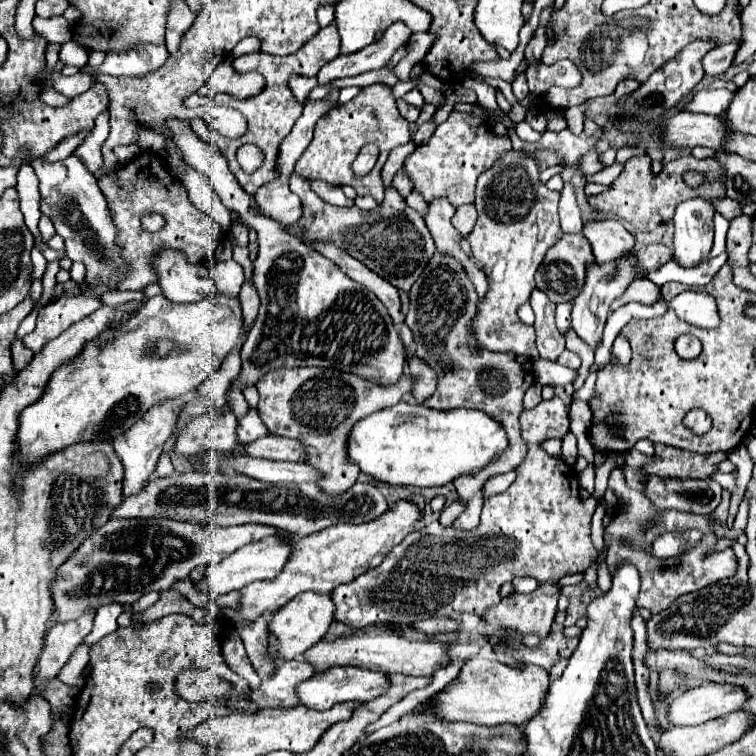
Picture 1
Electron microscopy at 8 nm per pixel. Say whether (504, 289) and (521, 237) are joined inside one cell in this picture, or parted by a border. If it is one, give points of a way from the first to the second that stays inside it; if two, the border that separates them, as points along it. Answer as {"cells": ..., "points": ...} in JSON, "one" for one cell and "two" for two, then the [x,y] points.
{"cells":"one","points":[[513,263]]}

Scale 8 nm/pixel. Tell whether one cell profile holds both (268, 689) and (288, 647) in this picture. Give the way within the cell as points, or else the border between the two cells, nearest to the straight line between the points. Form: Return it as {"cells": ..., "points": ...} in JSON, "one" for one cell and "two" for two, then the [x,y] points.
{"cells":"two","points":[[276,663],[280,663],[280,661],[289,661],[290,659],[297,658],[299,654],[304,655]]}

